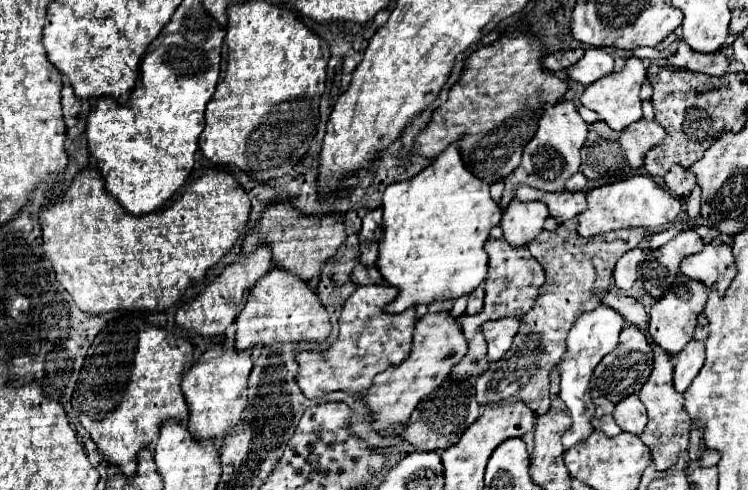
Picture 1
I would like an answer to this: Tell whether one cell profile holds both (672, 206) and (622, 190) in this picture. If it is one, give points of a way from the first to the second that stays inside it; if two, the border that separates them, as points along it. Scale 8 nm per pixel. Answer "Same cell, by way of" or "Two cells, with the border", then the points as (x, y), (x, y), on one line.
Same cell, by way of (647, 190)

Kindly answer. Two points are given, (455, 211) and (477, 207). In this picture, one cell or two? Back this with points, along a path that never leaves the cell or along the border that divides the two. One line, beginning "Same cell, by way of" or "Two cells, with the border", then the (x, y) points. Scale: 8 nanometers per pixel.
Same cell, by way of (476, 210)

